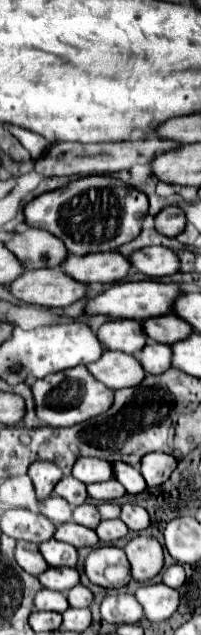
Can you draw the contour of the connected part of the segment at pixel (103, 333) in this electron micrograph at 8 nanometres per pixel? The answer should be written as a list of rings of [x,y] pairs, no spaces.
[[[130,319],[106,321],[104,325],[100,325],[96,335],[98,335],[98,341],[104,349],[122,351],[128,355],[138,353],[146,345],[146,337],[142,335],[142,327],[138,327],[138,323],[130,323]]]

